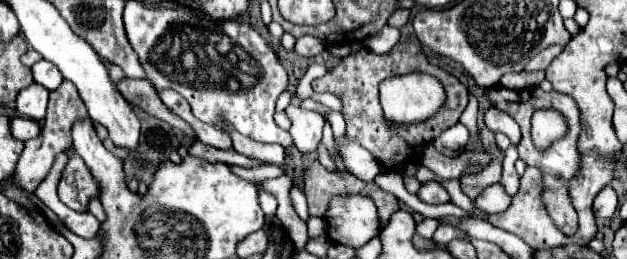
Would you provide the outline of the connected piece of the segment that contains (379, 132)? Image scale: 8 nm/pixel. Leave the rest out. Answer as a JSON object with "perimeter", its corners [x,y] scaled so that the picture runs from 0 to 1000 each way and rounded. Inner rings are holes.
{"perimeter":[[[632,170],[622,201],[616,208],[596,208],[593,193],[574,193],[568,208],[558,208],[552,224],[542,232],[542,247],[536,263],[530,263],[526,278],[520,278],[520,293],[504,301],[498,317],[498,340],[504,355],[530,355],[536,371],[545,378],[549,394],[549,456],[552,456],[552,510],[555,533],[568,541],[571,556],[577,556],[584,579],[590,579],[596,595],[596,610],[616,649],[616,656],[632,656],[635,633],[648,625],[648,618],[663,618],[663,571],[670,556],[683,556],[692,541],[692,525],[699,533],[702,510],[708,510],[711,494],[724,486],[737,440],[737,425],[746,402],[746,340],[721,286],[708,278],[705,263],[686,247],[679,232],[679,208],[673,185],[667,185],[667,170]],[[651,278],[683,278],[689,293],[695,293],[711,347],[711,417],[705,417],[695,456],[670,471],[670,479],[632,479],[632,486],[619,486],[609,409],[603,394],[603,324],[619,301],[619,293],[632,293],[632,286],[651,286]]]}

